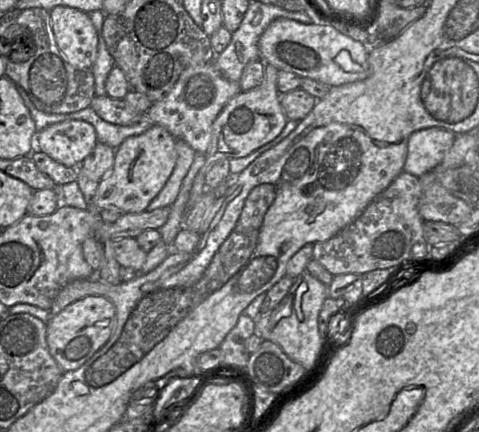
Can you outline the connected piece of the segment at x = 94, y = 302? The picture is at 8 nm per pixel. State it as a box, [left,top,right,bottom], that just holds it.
[47,295,116,372]

